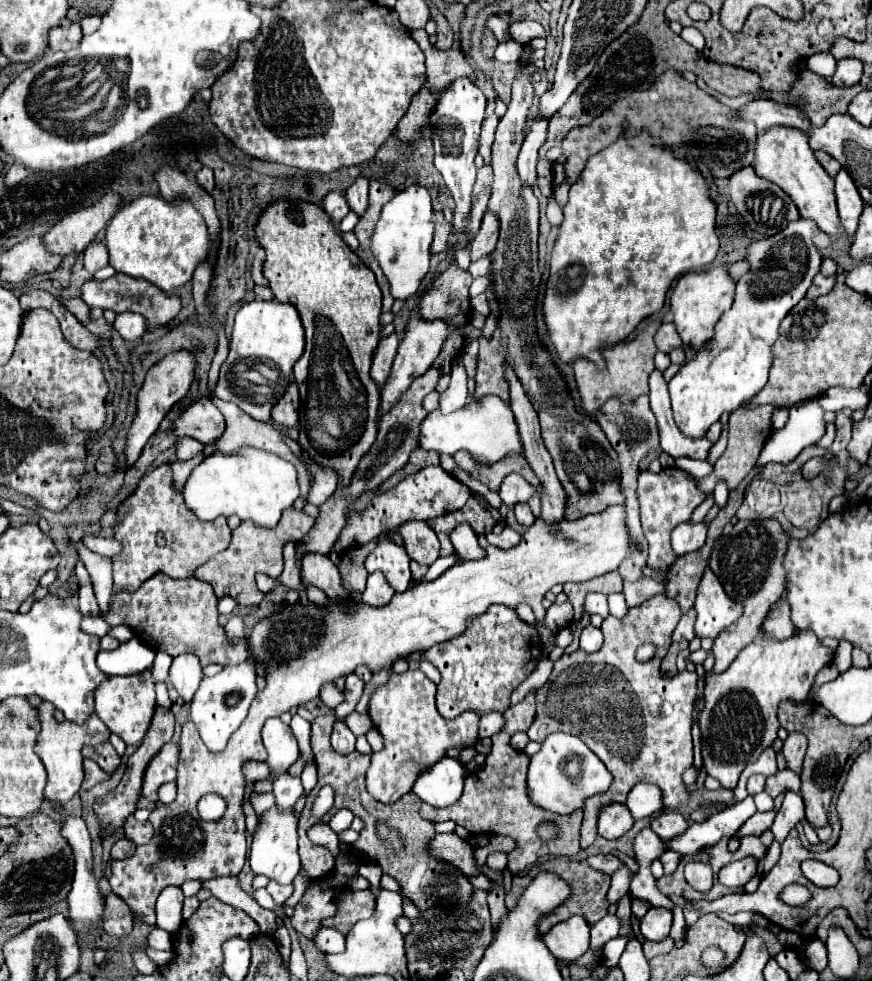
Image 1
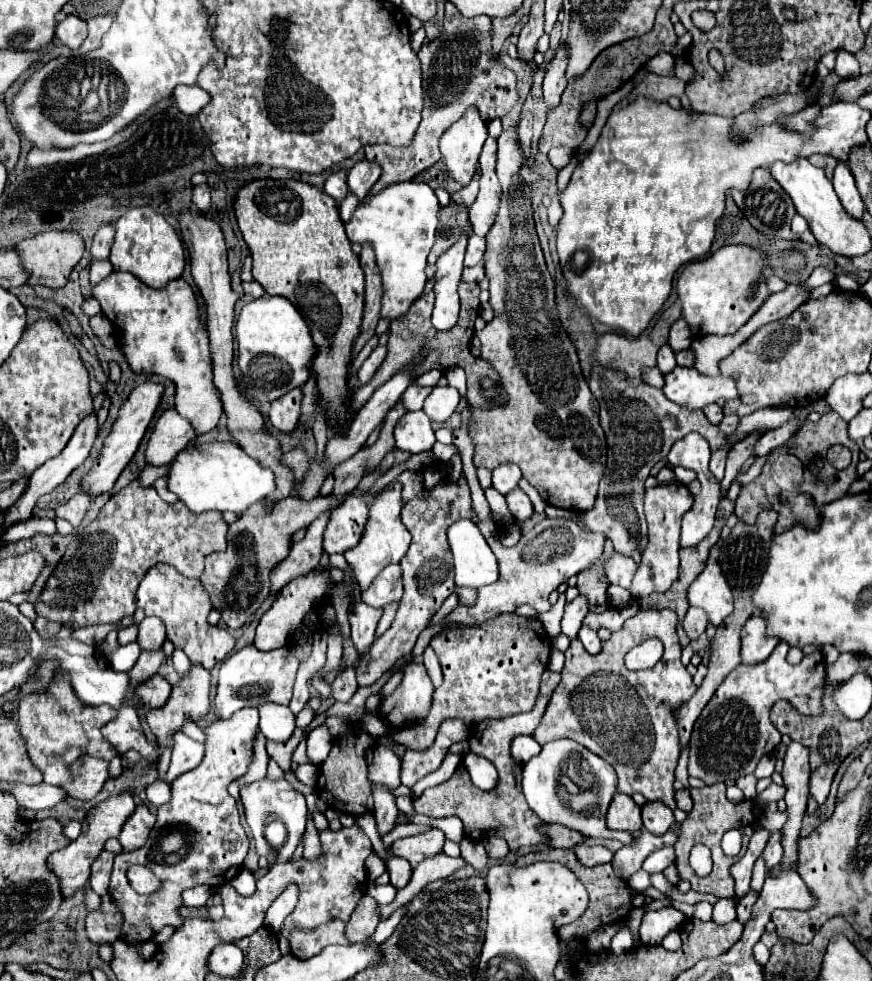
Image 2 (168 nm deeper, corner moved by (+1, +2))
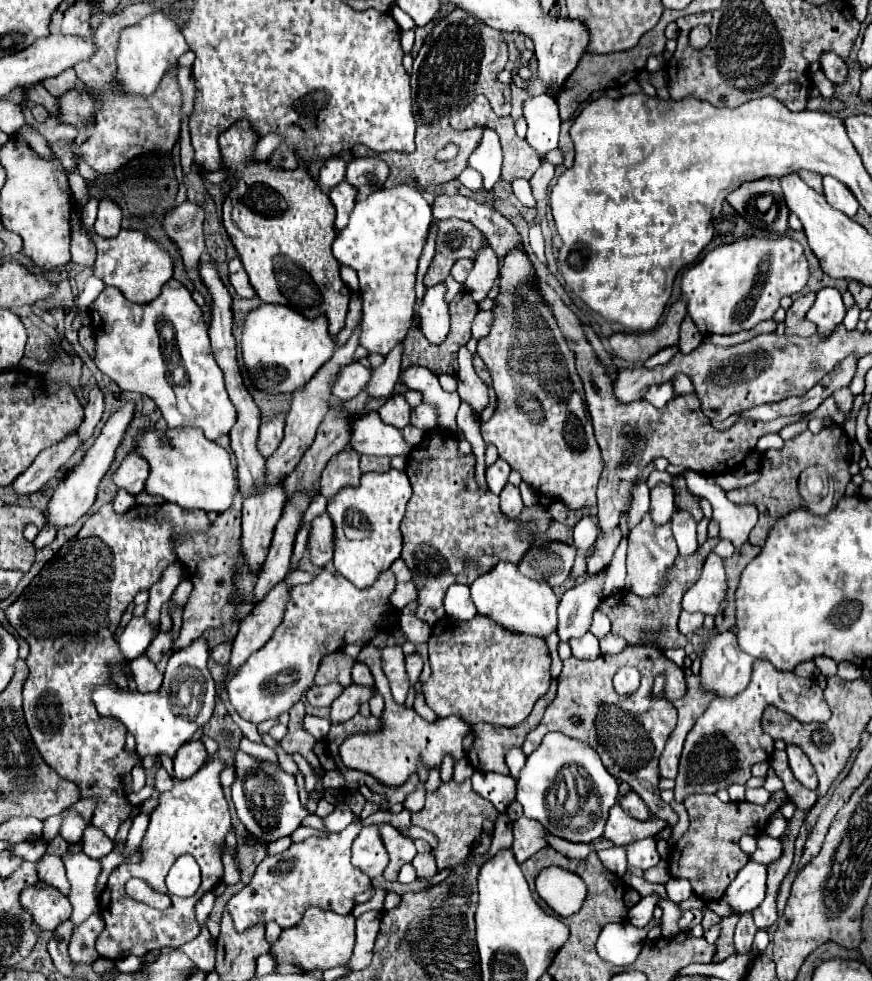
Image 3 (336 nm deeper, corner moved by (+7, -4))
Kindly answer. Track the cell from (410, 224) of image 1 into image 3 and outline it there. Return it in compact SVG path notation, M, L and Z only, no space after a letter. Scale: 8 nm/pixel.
M394 186L394 188L382 188L372 192L366 200L356 202L348 226L338 232L334 240L334 256L340 264L346 264L358 272L360 278L360 292L362 292L362 336L360 344L368 352L378 352L386 356L396 344L400 344L410 328L412 316L414 316L414 304L416 304L416 270L418 270L418 260L424 250L426 234L432 222L432 206L424 200L422 192L414 186Z

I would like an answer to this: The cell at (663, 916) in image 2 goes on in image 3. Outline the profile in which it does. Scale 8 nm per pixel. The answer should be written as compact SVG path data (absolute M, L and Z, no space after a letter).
M640 900L634 908L630 908L628 920L630 920L634 926L644 928L644 926L648 926L648 922L652 920L652 912L654 912L654 902L652 902L652 900Z

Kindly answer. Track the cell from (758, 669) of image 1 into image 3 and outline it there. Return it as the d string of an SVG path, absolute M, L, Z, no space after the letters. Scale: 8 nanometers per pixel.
M756 660L748 688L734 698L716 696L688 732L676 776L674 798L682 802L694 792L716 794L730 784L744 784L750 778L750 768L756 762L768 760L774 752L774 740L762 732L760 724L768 706L782 708L802 724L830 720L830 708L814 678L798 678L794 672L774 668L768 660Z

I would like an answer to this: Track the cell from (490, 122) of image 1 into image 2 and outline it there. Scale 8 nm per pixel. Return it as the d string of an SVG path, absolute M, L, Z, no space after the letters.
M488 138L486 146L480 154L480 192L474 204L470 206L470 222L474 226L474 234L486 238L492 228L492 218L496 218L496 206L500 206L500 182L496 178L496 140Z

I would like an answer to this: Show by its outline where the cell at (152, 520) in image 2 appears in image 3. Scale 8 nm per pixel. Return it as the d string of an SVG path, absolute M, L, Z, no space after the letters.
M170 502L160 504L160 506L134 506L134 508L130 508L130 510L124 512L124 514L114 512L114 506L112 506L112 504L104 504L96 514L92 514L92 516L84 522L84 526L80 528L80 532L78 532L74 538L70 538L70 540L54 554L54 558L42 568L42 572L26 586L26 590L22 592L22 596L20 596L12 606L6 608L6 616L8 616L10 624L12 624L12 626L16 628L16 632L18 632L22 638L26 638L26 642L30 644L30 654L28 654L28 658L26 658L26 664L28 664L28 668L30 668L30 674L28 674L28 678L26 678L22 698L24 698L24 716L26 716L28 730L30 730L30 734L32 734L32 742L34 742L36 750L40 752L40 756L46 760L46 764L48 764L50 768L54 768L60 776L64 776L64 778L68 778L70 781L75 781L80 788L82 798L94 798L96 800L96 808L92 815L91 824L98 826L98 828L114 842L114 850L112 850L108 856L104 856L104 858L100 860L102 872L100 872L100 876L98 876L98 880L96 880L96 896L102 894L102 890L104 890L104 886L106 886L106 880L108 880L110 872L112 872L116 866L120 866L122 862L132 862L132 864L140 862L140 850L136 850L134 854L128 854L128 856L126 856L126 854L124 854L126 842L118 842L118 840L116 840L118 828L120 828L120 826L130 818L130 814L132 814L132 806L128 804L126 794L124 794L124 790L122 790L122 774L130 772L132 766L140 762L140 758L138 758L136 754L126 754L126 752L124 752L124 742L126 742L126 734L128 734L126 726L124 726L120 720L102 718L102 716L96 712L96 708L94 708L94 704L92 704L92 700L90 700L90 688L92 688L94 684L104 684L104 682L110 680L110 674L108 674L108 668L106 668L108 662L122 662L122 664L126 664L126 660L122 660L122 654L118 652L118 644L116 644L116 640L112 638L112 634L114 634L114 628L118 628L120 618L122 618L122 614L126 612L128 604L132 604L132 600L134 600L134 596L136 596L138 592L148 590L152 584L156 584L156 582L162 578L162 572L164 572L170 564L176 564L176 562L178 562L178 556L176 556L176 552L174 552L174 546L176 546L176 540L178 540L182 534L200 534L200 532L208 532L208 528L210 528L210 520L208 520L206 512L186 512L184 508L178 508L176 504L170 504Z

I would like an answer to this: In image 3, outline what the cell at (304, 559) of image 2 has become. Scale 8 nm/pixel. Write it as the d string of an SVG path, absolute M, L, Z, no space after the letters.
M286 580L278 582L260 602L258 608L246 620L242 620L238 636L232 642L232 658L230 658L230 672L238 668L238 664L244 664L248 656L262 648L278 628L278 624L284 618L284 612L290 604L290 592L292 588L286 584Z

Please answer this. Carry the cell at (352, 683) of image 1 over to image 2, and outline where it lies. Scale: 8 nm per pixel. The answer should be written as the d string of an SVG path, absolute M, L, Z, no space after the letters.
M346 668L332 682L332 698L338 700L338 702L350 702L350 698L354 696L356 690L358 690L358 686L356 686L356 672L354 672L354 668Z

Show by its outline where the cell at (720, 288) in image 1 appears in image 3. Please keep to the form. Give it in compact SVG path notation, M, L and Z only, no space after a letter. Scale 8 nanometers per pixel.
M746 238L714 248L696 266L684 270L680 288L682 288L682 300L688 306L688 316L694 320L694 324L704 336L710 336L710 334L736 334L740 330L750 330L760 320L772 318L772 314L780 306L780 298L800 292L806 286L806 280L808 280L808 262L798 242L790 238L776 238L776 240Z

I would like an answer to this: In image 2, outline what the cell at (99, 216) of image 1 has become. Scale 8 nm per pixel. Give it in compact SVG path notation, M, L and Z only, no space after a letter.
M44 232L38 236L32 236L28 240L22 240L14 246L14 250L20 254L20 264L24 266L24 270L28 272L28 284L42 284L48 288L62 288L68 282L68 276L72 272L72 268L80 262L82 254L84 254L84 242L80 238L78 232Z

